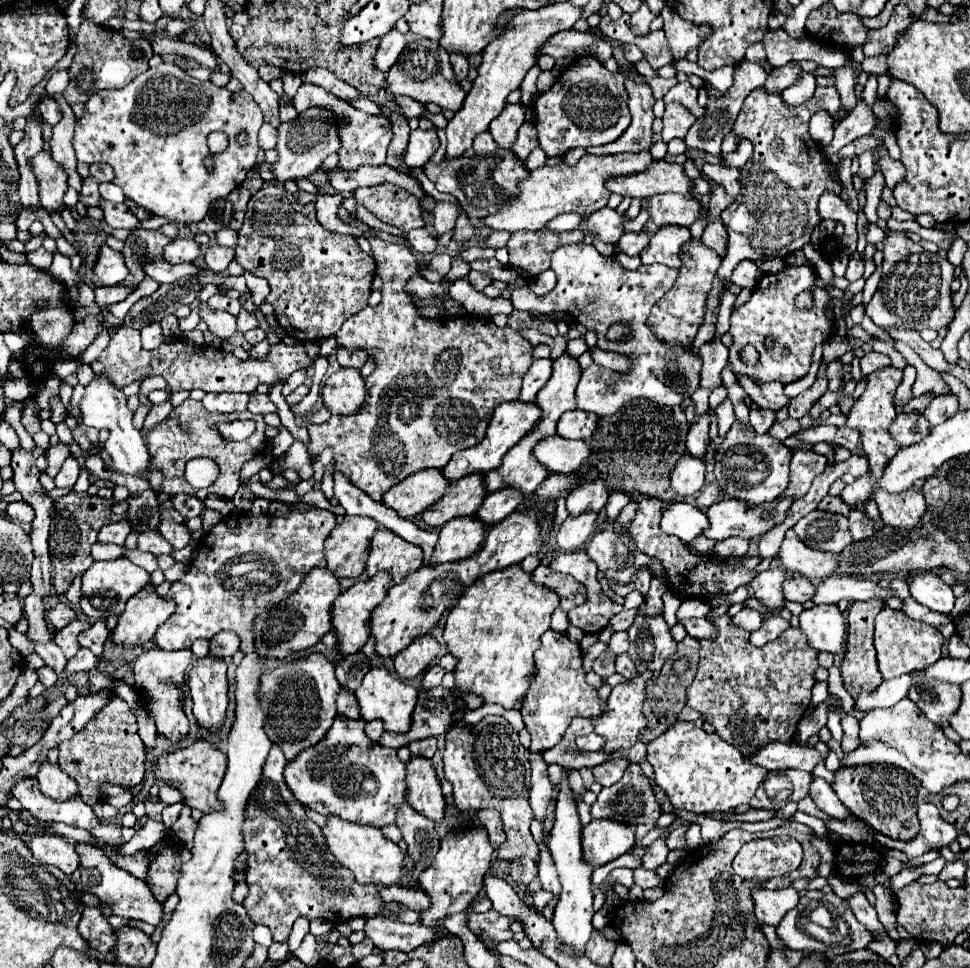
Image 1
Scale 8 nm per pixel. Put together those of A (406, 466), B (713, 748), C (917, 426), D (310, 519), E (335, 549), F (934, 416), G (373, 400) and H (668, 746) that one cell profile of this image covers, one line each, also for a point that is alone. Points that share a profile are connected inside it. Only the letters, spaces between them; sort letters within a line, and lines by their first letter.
A G
B H
C
D
E
F

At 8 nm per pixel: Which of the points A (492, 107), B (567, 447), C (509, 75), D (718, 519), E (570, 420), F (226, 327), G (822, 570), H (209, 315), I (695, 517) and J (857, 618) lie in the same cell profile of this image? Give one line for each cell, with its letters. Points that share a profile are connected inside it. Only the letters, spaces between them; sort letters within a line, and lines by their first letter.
A C
B
D
E
F H
G
I
J

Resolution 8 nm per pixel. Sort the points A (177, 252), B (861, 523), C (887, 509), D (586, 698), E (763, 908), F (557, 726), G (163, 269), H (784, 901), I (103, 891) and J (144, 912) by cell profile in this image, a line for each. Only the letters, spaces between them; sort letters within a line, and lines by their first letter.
A
B
C
D F
E H
G
I J

